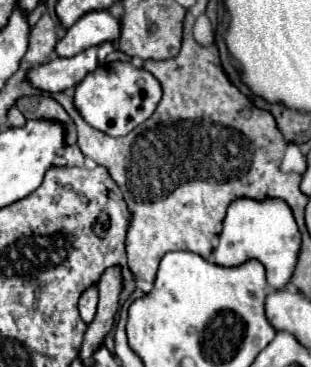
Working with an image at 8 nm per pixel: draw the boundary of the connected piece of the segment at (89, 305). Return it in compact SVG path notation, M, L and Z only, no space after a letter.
M98 289L84 291L80 297L80 303L78 303L78 309L80 309L80 317L86 325L90 325L94 321L96 307L98 307Z

